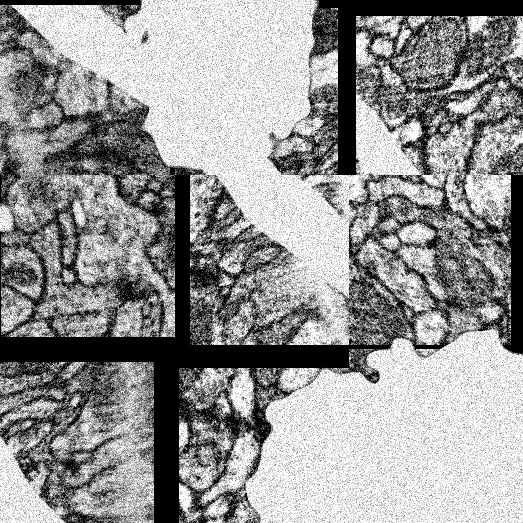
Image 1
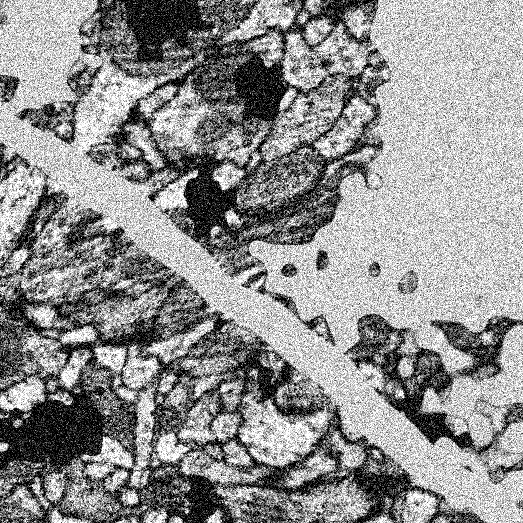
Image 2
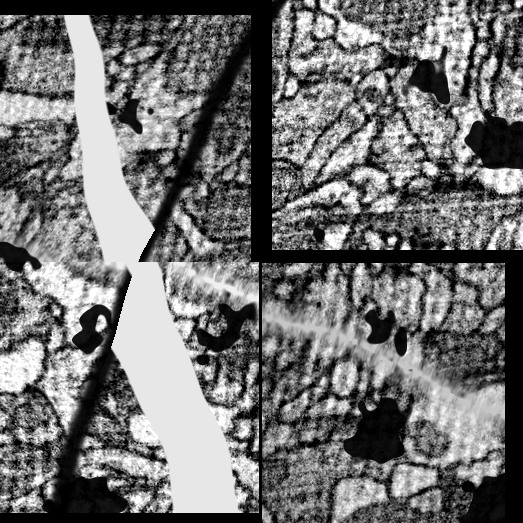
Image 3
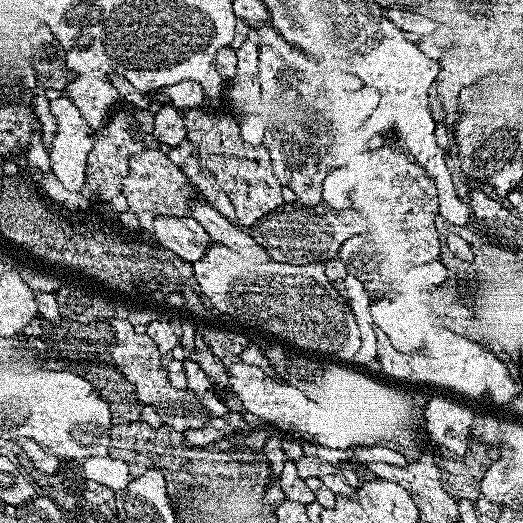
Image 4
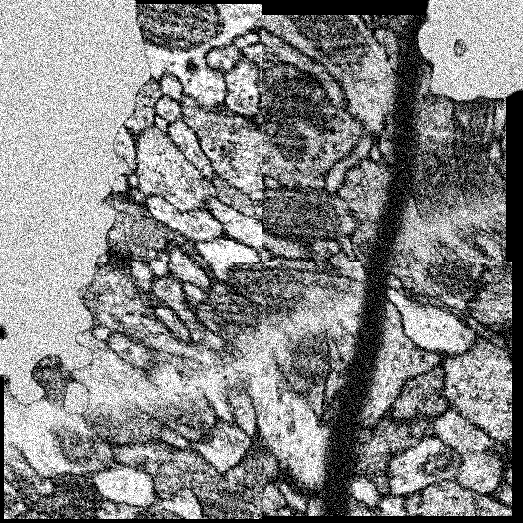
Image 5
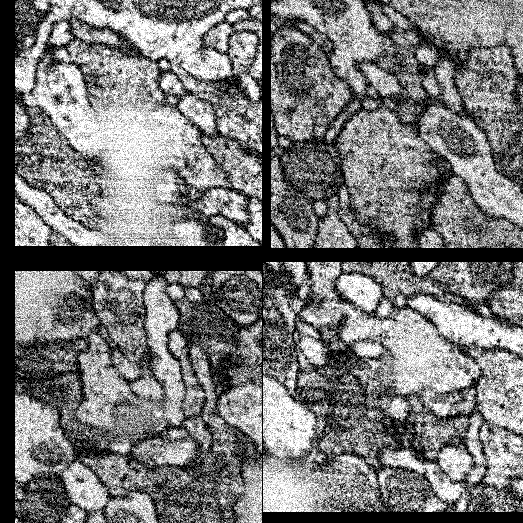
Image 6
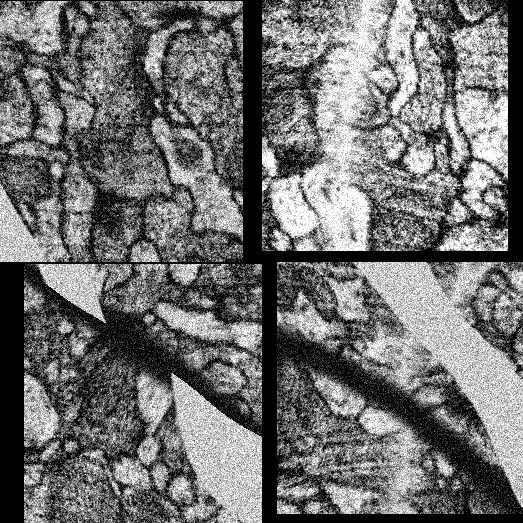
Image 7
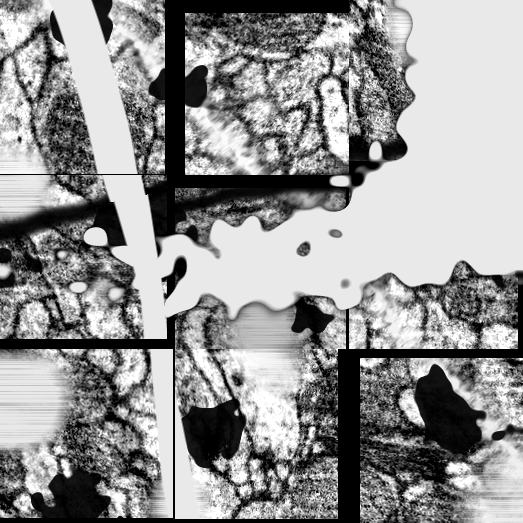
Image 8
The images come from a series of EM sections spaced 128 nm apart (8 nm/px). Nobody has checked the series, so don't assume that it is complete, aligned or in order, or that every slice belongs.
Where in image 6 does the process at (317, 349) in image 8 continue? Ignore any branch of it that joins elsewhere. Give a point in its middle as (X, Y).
(317, 351)

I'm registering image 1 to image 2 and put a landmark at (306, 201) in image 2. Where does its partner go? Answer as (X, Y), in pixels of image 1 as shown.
(448, 71)

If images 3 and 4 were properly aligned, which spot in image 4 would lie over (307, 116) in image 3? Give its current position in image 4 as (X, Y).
(238, 164)

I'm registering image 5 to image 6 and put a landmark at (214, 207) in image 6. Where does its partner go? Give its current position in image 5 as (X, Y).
(202, 231)

